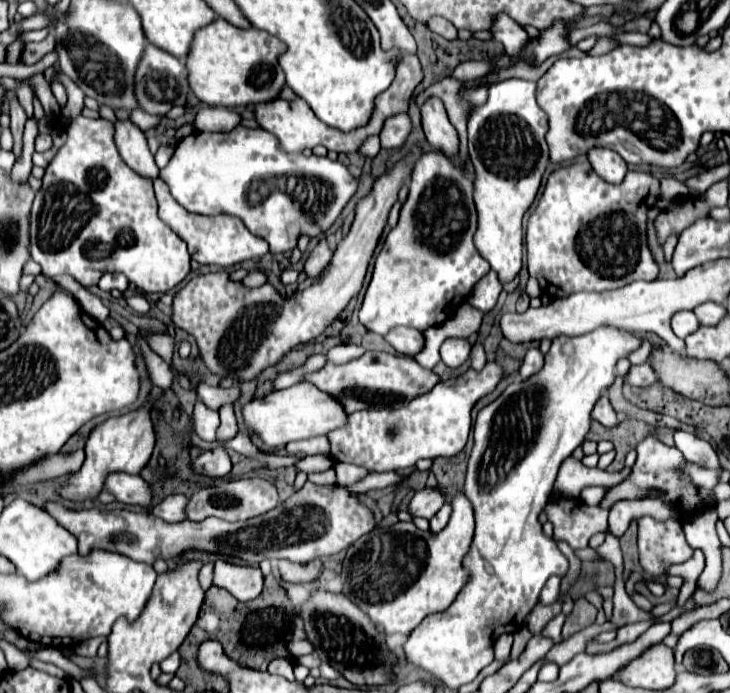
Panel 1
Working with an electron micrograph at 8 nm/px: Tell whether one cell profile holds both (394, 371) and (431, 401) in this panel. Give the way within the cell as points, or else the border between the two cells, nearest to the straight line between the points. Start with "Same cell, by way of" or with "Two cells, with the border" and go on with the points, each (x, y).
Two cells, with the border (347, 414), (362, 410), (401, 408), (409, 404), (414, 398), (430, 392), (442, 378)

